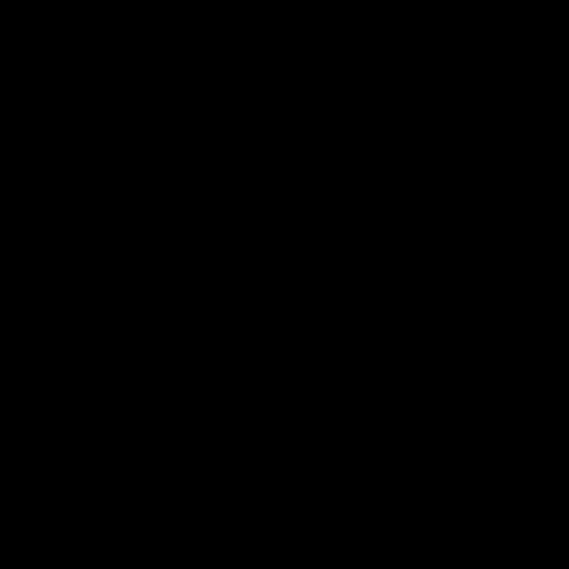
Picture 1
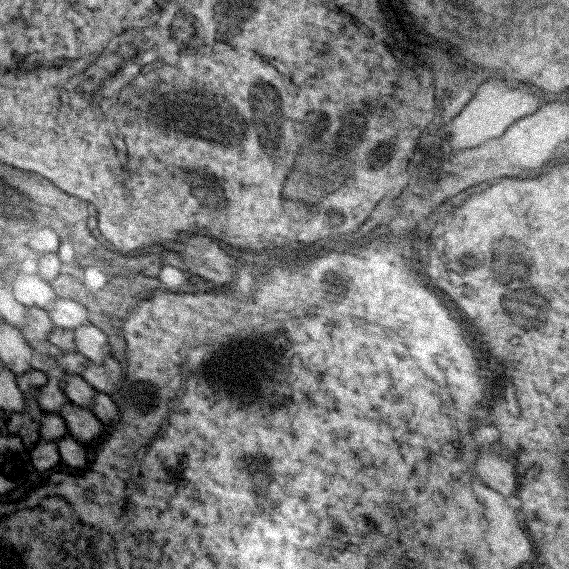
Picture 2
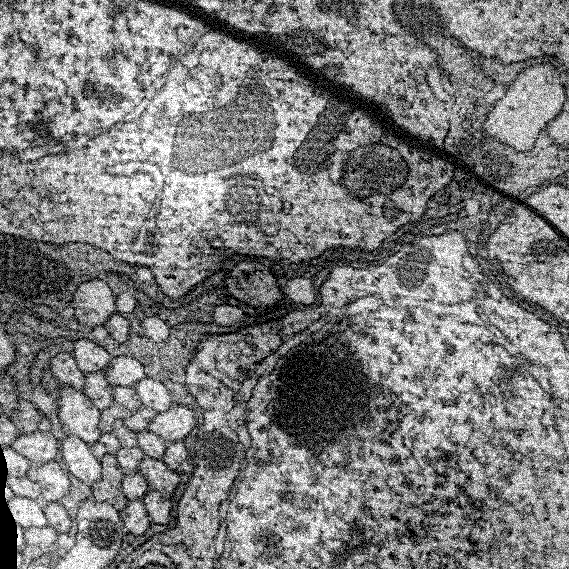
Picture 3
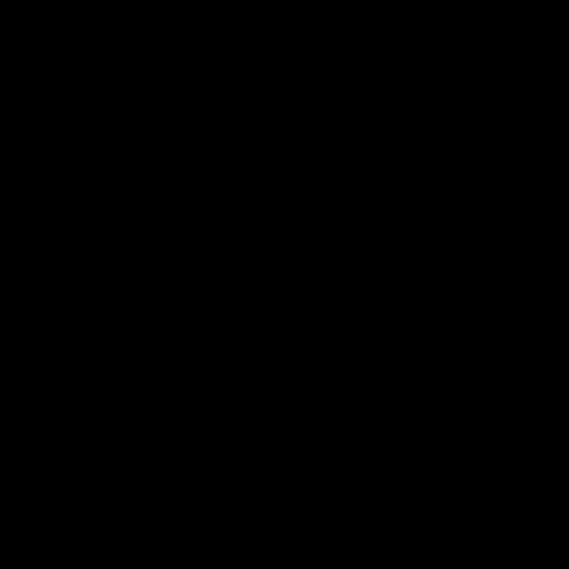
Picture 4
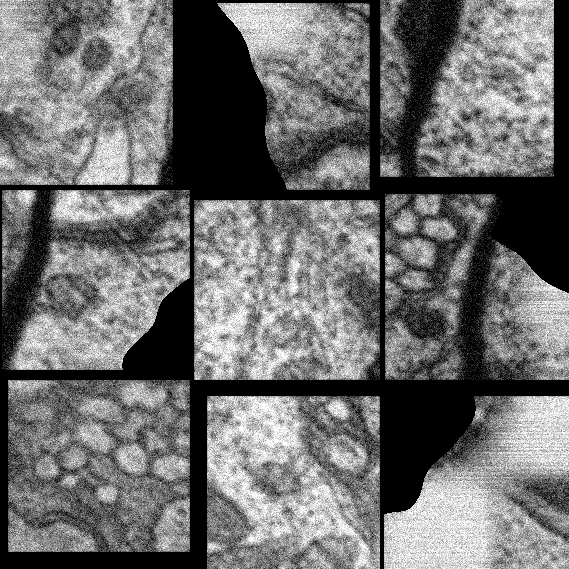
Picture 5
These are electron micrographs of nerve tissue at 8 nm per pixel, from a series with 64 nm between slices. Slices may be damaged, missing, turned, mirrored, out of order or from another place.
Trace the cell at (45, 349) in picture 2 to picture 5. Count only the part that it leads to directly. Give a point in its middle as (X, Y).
(166, 414)

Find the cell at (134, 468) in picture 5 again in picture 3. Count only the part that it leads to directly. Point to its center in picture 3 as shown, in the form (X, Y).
(126, 371)

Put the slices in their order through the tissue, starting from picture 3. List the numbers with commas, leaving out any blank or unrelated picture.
3, 2, 5

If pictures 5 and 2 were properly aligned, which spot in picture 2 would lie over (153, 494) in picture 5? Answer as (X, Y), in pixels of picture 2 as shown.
(112, 319)

